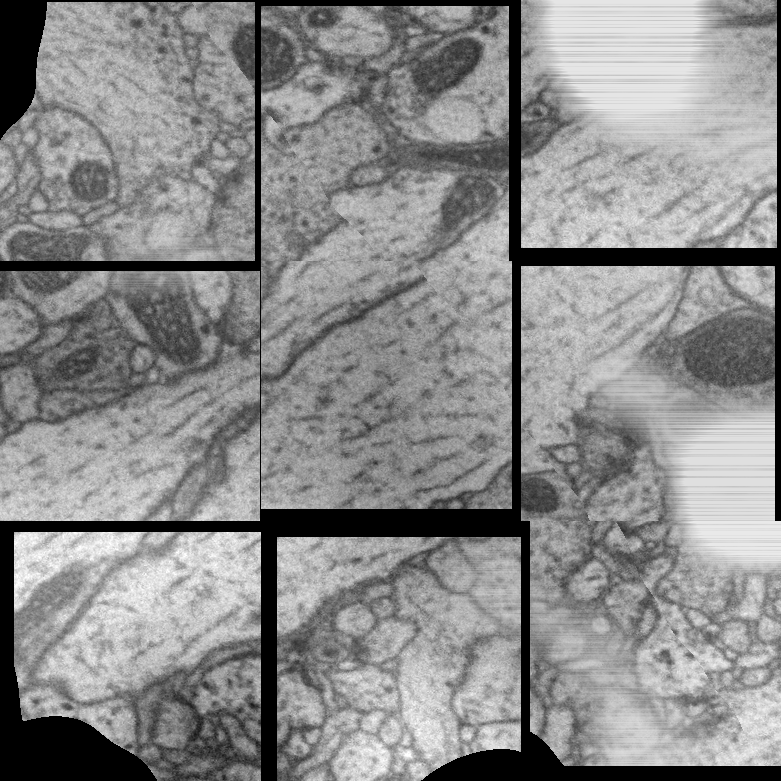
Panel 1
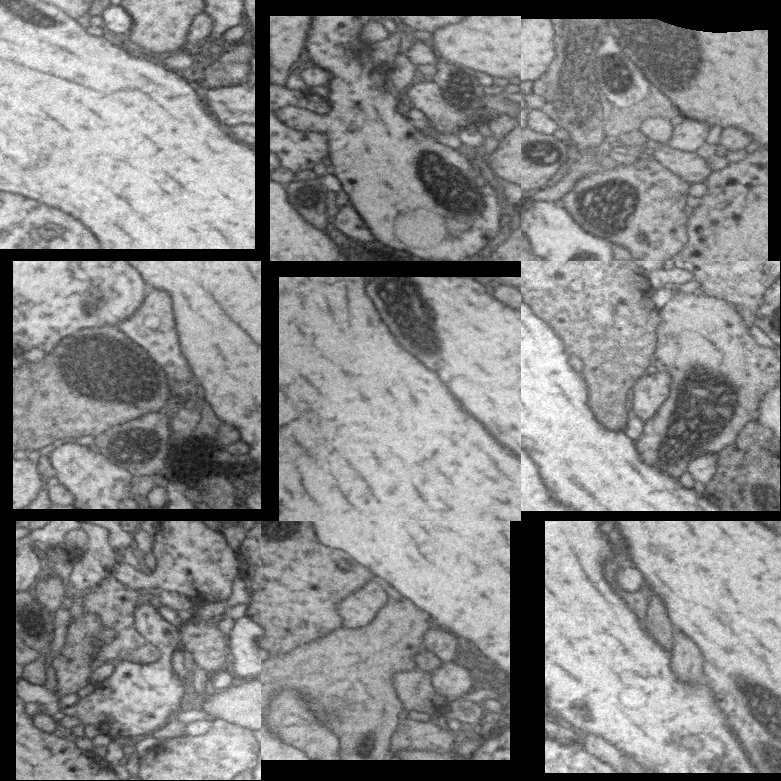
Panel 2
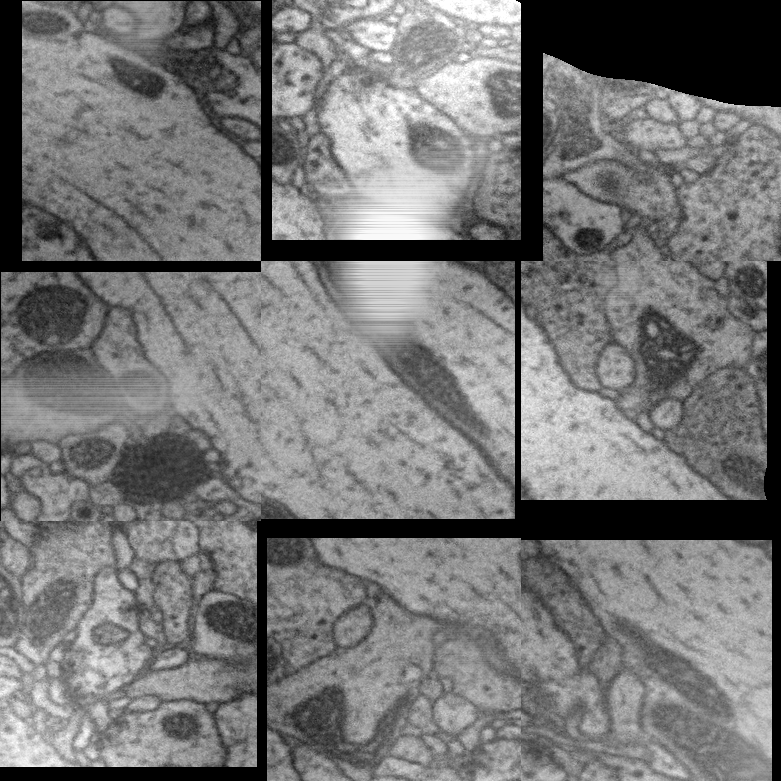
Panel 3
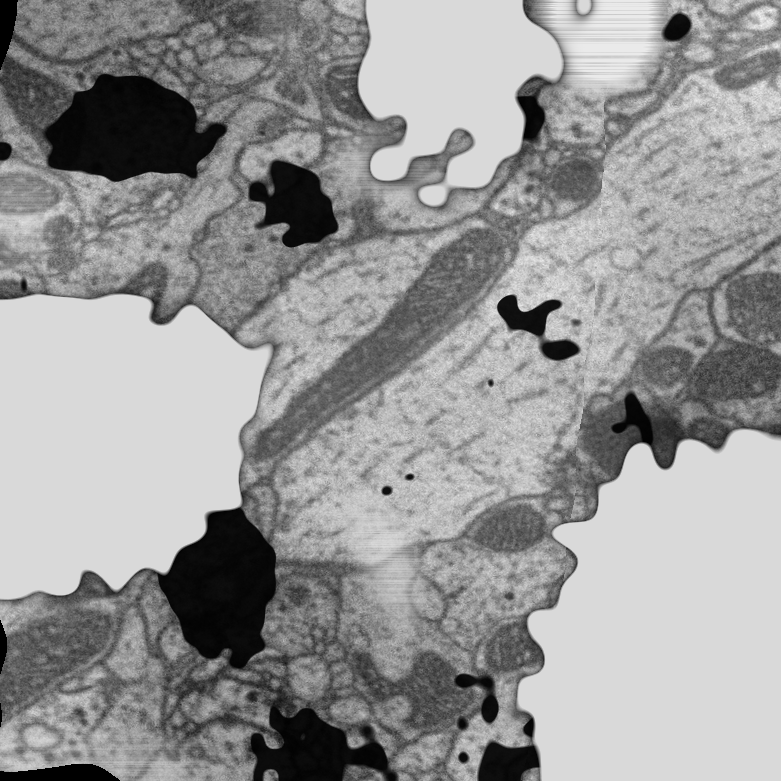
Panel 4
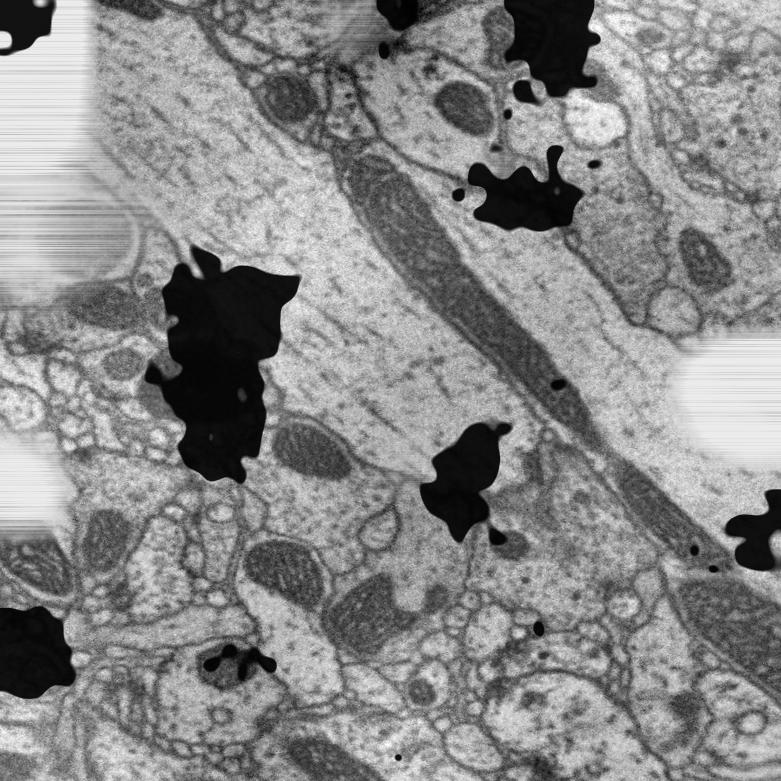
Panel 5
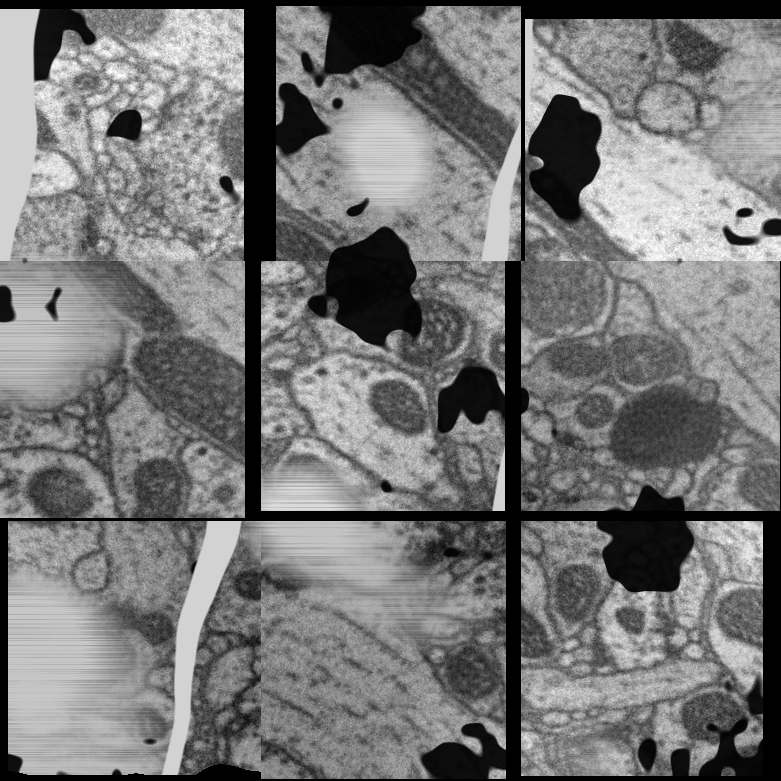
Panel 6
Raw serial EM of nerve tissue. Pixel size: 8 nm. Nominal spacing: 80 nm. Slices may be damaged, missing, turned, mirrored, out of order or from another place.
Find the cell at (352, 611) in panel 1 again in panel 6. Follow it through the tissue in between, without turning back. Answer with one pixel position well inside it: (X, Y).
(229, 675)

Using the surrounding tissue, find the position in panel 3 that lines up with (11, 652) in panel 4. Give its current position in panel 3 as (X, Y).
(737, 746)

